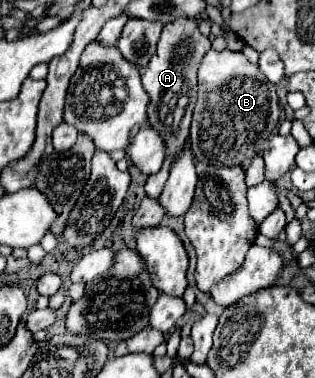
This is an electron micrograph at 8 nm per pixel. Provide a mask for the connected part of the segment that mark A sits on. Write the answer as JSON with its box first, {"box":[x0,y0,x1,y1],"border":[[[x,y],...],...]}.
{"box":[143,19,211,157],"border":[[[175,19],[163,27],[157,51],[143,69],[143,87],[151,97],[149,125],[165,139],[169,157],[175,157],[189,137],[191,115],[197,103],[197,69],[209,49],[211,41],[201,35],[195,19]]]}

